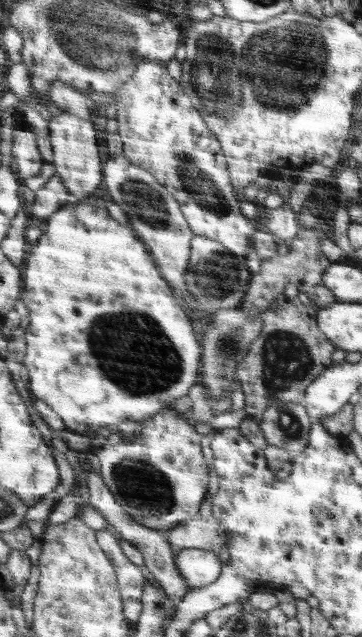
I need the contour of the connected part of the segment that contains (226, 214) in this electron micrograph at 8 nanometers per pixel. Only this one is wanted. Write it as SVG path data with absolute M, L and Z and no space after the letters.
M143 60L129 81L113 92L113 97L122 153L131 162L135 161L134 165L151 169L183 201L182 213L187 213L186 221L191 221L195 235L211 237L233 253L245 255L249 247L247 239L255 233L257 220L241 215L222 146L182 89L181 82L169 75L166 64Z

